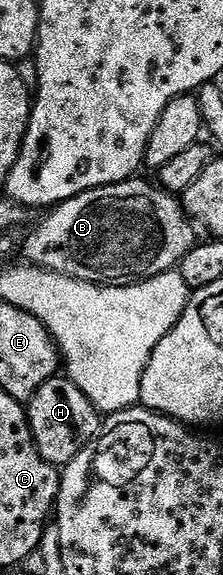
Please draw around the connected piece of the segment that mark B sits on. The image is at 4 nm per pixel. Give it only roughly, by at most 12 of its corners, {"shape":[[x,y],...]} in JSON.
{"shape":[[141,176],[60,202],[30,263],[97,286],[168,270],[199,241]]}

